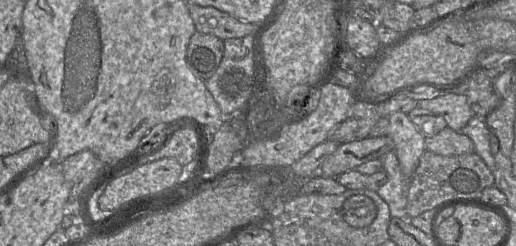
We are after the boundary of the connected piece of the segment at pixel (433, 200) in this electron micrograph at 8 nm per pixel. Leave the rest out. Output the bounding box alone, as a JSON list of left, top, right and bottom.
[406,151,494,219]

